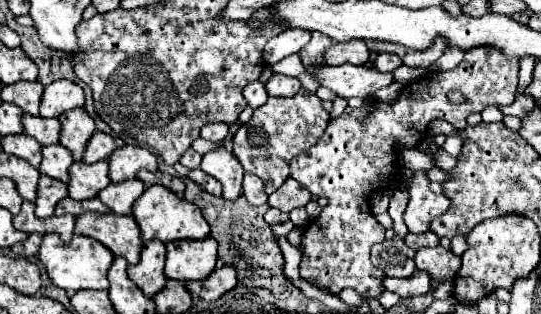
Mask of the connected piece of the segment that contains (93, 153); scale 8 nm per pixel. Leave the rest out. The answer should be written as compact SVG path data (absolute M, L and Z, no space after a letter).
M97 131L91 141L87 143L87 151L85 151L85 157L83 161L85 163L97 163L97 161L103 161L103 159L109 159L109 155L119 149L123 145L123 141L119 137L113 137L113 135L107 135L107 133L101 133Z

